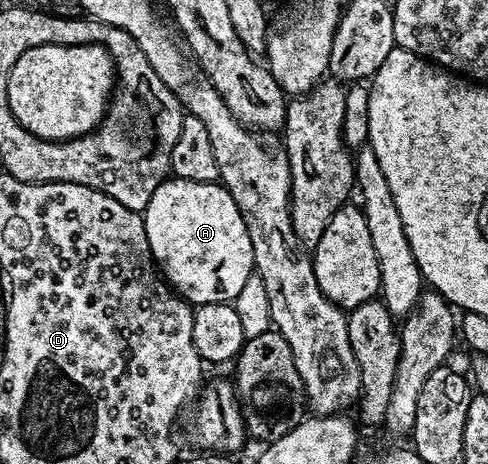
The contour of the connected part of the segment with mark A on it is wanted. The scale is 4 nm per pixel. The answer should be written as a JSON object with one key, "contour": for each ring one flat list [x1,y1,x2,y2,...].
{"contour":[[169,177,158,185,158,189,154,189,154,197,150,197,150,201,142,214,144,216,144,224,146,225,146,241,150,241,153,260,181,299,188,300,189,304,192,305,232,303,238,297,238,293,242,293,242,285,246,285,246,281,254,274,252,242,250,241,250,233,246,233,246,221,242,221,242,213,238,213,238,205,234,205,234,197,230,197,230,193,219,182,199,183,198,181,186,181,185,179]]}

